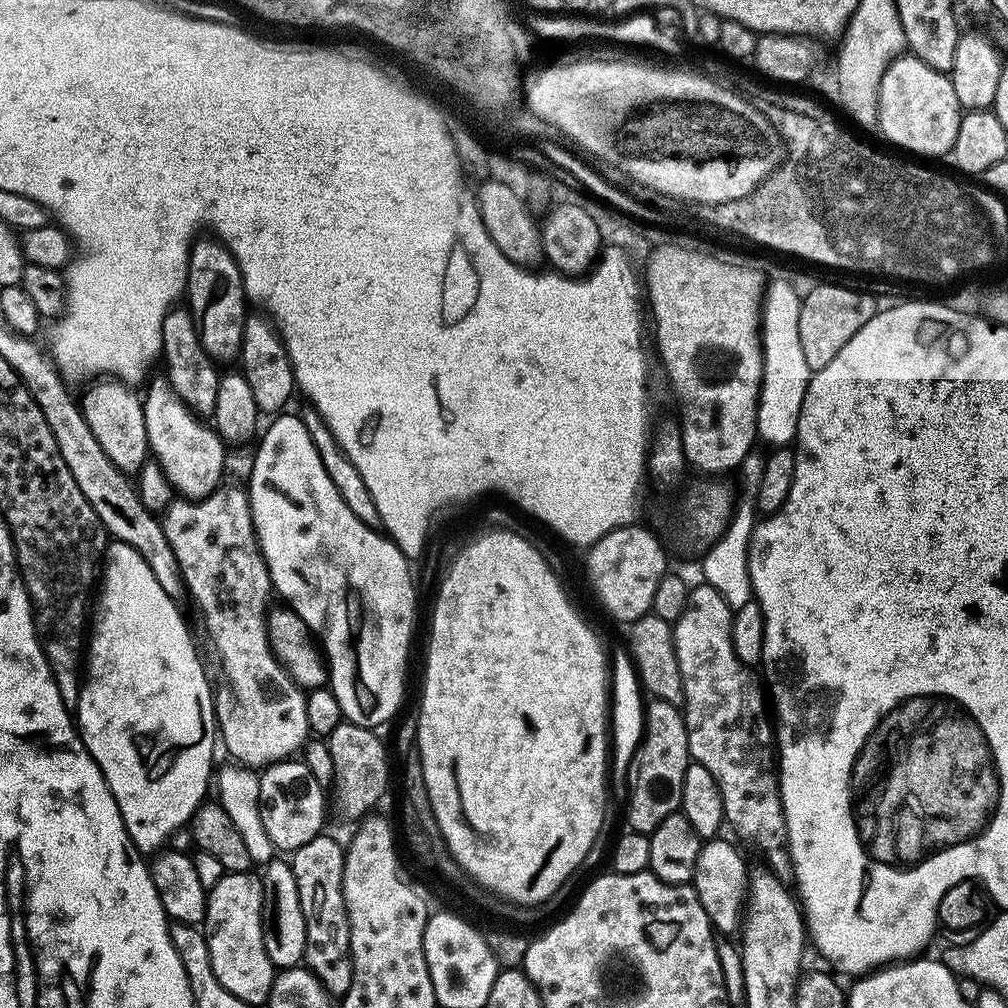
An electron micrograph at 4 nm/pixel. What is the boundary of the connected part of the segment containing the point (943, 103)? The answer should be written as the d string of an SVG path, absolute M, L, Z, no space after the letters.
M905 54L895 60L882 78L879 129L884 130L884 136L890 143L897 144L908 152L917 152L920 156L947 157L954 146L954 138L958 138L961 115L962 109L954 94L951 79L945 73L926 66L926 62L922 62L914 55Z

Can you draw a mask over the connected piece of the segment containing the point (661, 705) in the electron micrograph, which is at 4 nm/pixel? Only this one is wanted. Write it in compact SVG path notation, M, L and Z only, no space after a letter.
M649 699L644 708L643 736L627 775L627 827L631 831L651 834L662 818L671 812L681 811L682 778L686 778L689 763L688 731L684 725L683 711L666 700Z

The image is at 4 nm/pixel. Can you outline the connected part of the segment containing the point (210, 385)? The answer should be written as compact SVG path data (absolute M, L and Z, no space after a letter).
M187 307L174 308L162 322L162 360L168 363L166 379L177 399L197 418L215 417L218 386L222 378L216 374L217 367L202 346L199 327Z

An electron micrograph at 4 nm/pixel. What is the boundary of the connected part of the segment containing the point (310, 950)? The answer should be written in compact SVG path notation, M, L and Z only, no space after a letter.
M321 834L291 853L290 863L294 882L298 886L298 902L302 902L302 914L306 918L308 945L303 963L320 980L320 985L329 997L343 998L352 985L352 958L346 954L348 915L342 894L344 848L327 834Z

